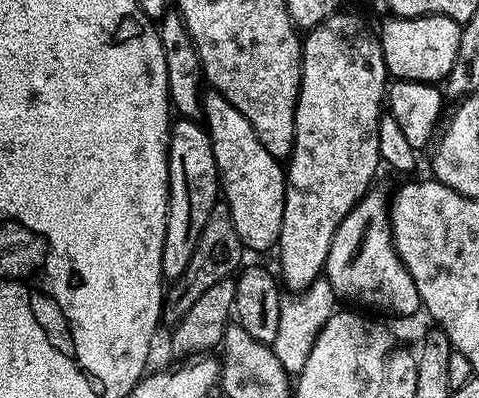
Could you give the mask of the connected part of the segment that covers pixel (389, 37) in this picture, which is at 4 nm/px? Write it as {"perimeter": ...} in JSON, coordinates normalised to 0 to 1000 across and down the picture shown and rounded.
{"perimeter":[[[856,40],[850,45],[810,45],[802,73],[791,73],[789,98],[797,116],[802,163],[810,168],[812,193],[831,201],[925,204],[939,186],[939,166],[948,166],[948,136],[956,136],[962,63],[929,40]]]}

